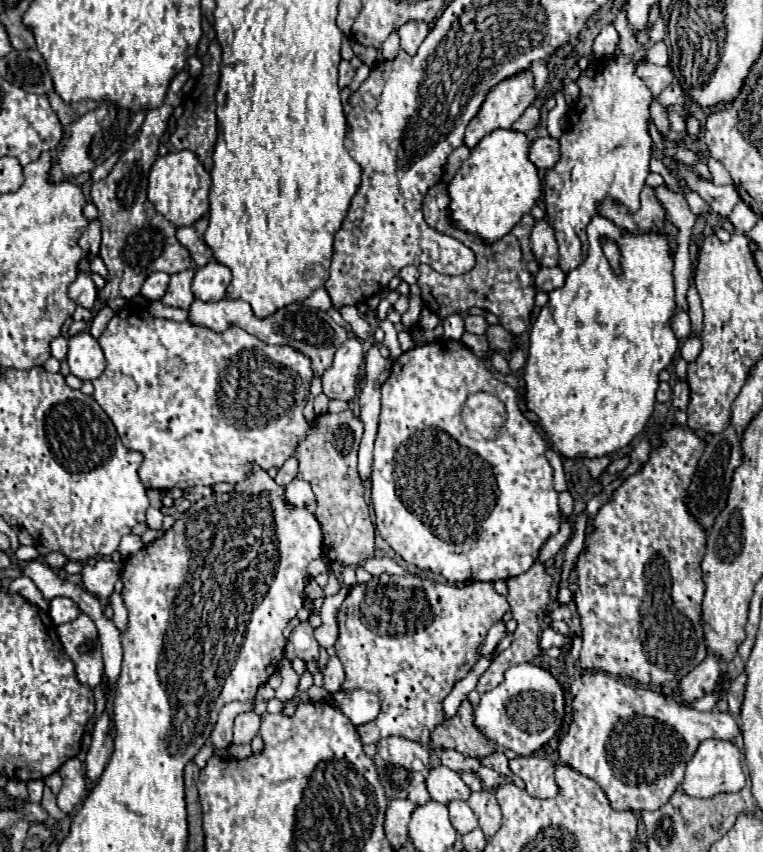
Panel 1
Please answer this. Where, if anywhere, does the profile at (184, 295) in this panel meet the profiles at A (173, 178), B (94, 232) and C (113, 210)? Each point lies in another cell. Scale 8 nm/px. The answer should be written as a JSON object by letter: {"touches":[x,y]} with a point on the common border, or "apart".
{"A":"apart","B":"apart","C":{"touches":[182,271]}}

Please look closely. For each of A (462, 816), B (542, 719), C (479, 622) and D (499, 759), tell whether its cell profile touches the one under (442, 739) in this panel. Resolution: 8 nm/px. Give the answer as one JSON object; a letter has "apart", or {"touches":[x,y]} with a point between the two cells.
{"A":"apart","B":{"touches":[481,731]},"C":{"touches":[433,730]},"D":{"touches":[490,753]}}

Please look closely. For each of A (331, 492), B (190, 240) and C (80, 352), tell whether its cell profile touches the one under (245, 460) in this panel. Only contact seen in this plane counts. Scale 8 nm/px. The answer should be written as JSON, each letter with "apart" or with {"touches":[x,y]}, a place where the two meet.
{"A":{"touches":[300,441]},"B":"apart","C":{"touches":[104,360]}}

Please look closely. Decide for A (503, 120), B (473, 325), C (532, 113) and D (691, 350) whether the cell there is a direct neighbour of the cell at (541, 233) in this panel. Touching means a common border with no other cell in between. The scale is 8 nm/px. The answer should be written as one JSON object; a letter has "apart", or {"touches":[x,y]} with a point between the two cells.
{"A":"apart","B":"apart","C":"apart","D":"apart"}

